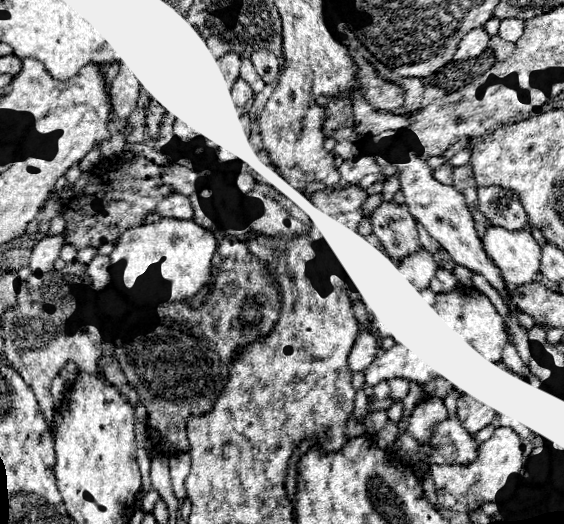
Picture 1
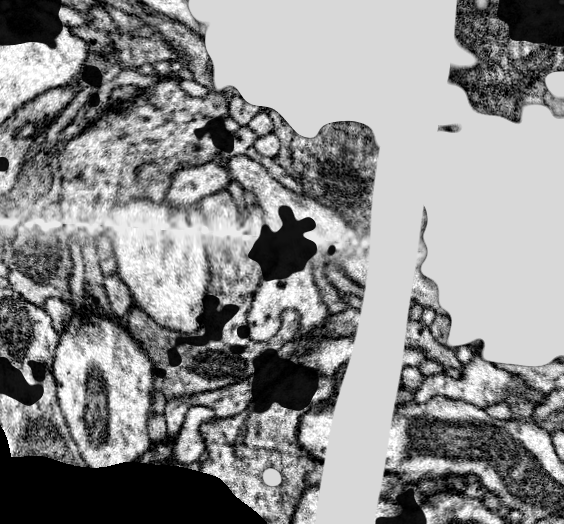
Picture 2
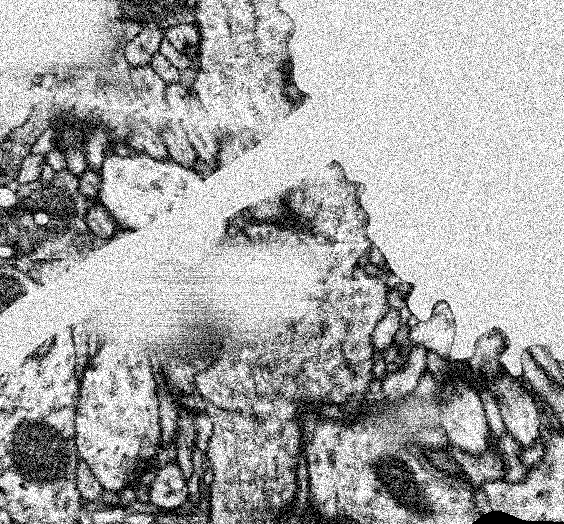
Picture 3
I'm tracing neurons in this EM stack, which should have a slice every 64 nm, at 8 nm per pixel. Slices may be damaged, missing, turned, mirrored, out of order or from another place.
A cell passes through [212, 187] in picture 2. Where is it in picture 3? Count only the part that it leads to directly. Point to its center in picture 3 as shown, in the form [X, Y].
[149, 141]

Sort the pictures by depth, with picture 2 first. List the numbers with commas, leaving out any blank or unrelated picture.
2, 1, 3

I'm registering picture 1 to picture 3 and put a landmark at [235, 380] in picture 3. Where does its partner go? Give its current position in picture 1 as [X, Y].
[226, 412]

